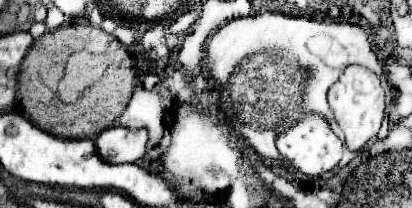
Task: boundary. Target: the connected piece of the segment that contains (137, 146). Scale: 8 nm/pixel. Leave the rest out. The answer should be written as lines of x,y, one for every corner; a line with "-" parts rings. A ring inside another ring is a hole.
112,126
106,128
98,138
96,138
96,148
102,160
112,162
112,164
122,164
122,162
138,162
146,154
146,142
148,142
148,132
142,130
130,130
124,126

